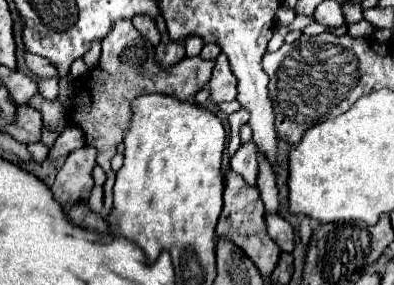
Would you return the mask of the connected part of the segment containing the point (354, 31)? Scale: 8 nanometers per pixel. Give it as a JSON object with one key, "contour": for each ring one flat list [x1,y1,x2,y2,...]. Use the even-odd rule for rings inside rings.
{"contour":[[362,19,355,26,348,26,348,34,352,37,365,37,370,36,373,33,373,29,375,32,375,27,365,19]]}

